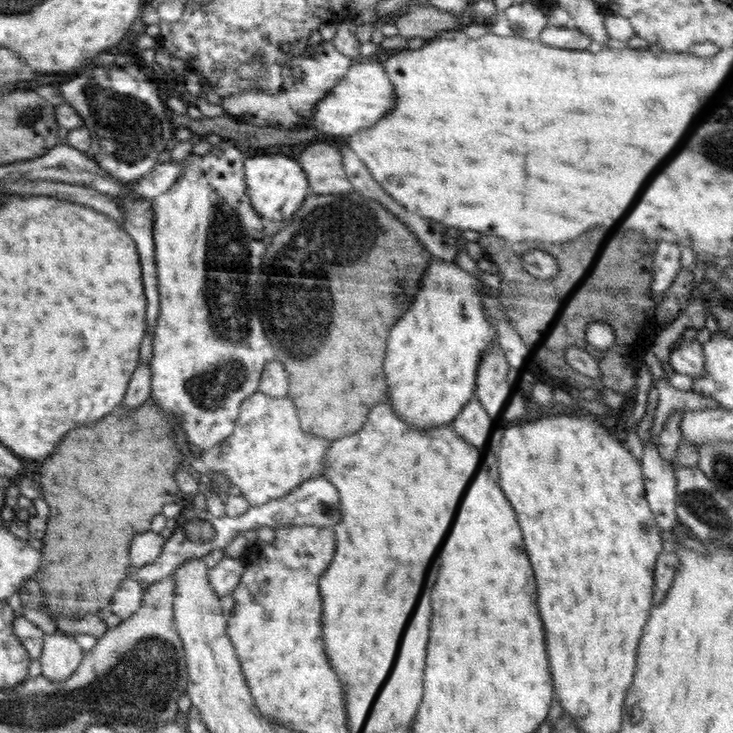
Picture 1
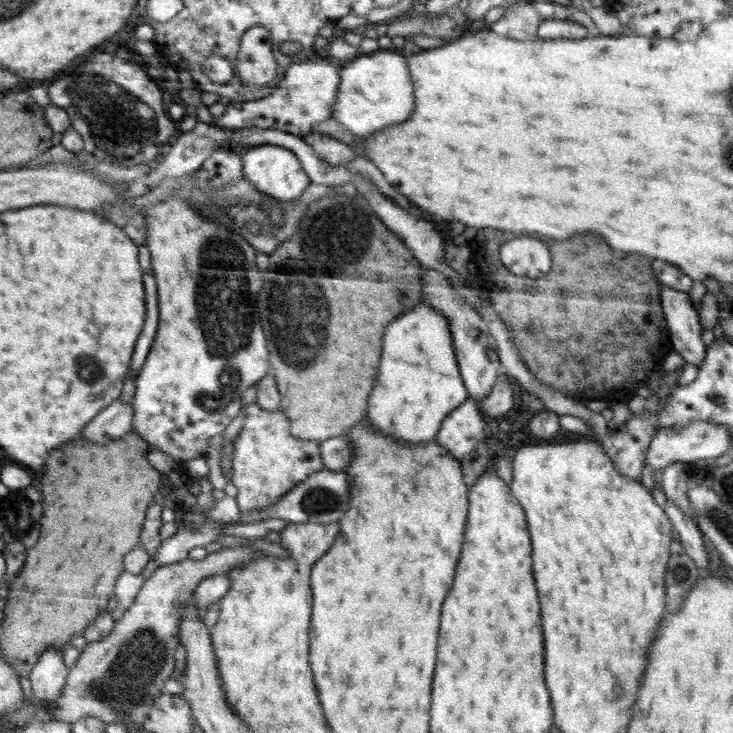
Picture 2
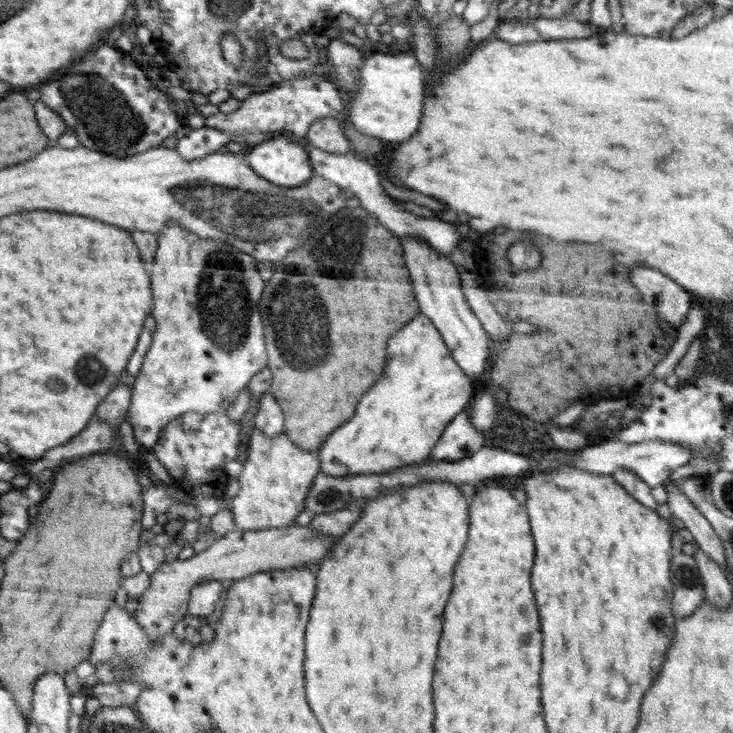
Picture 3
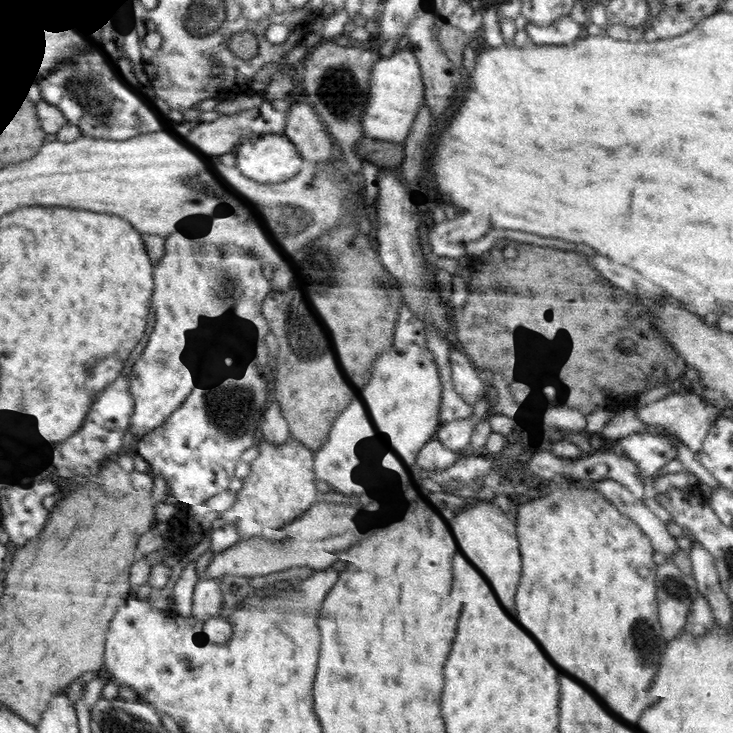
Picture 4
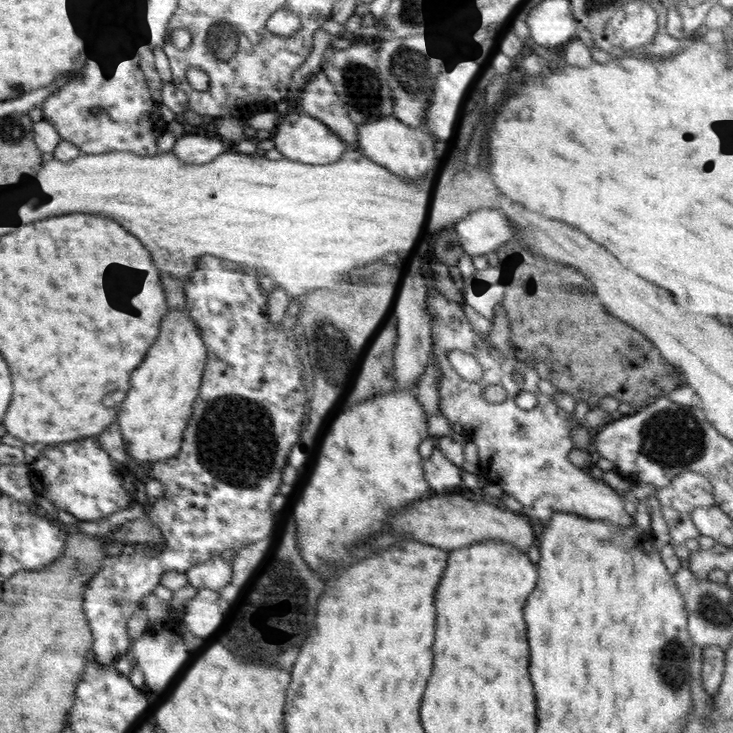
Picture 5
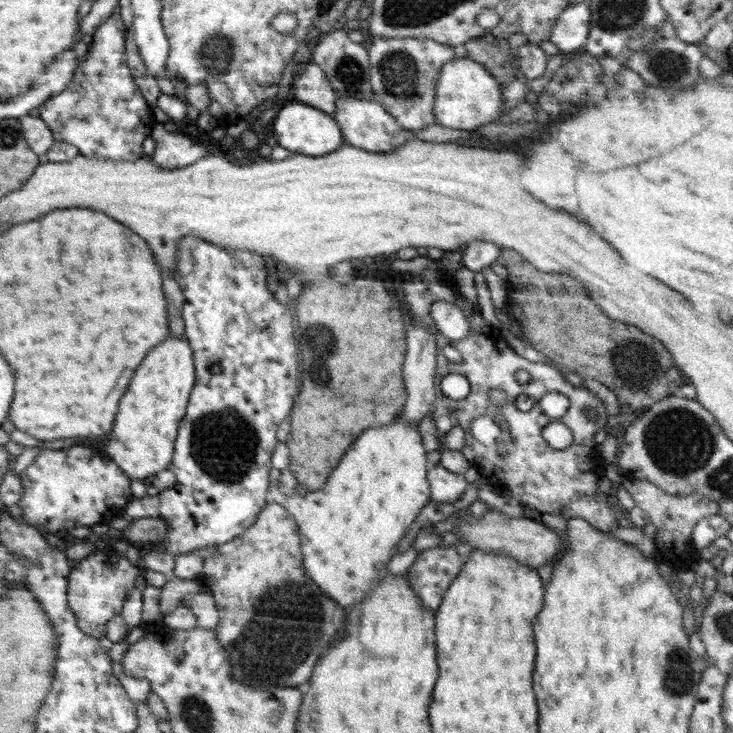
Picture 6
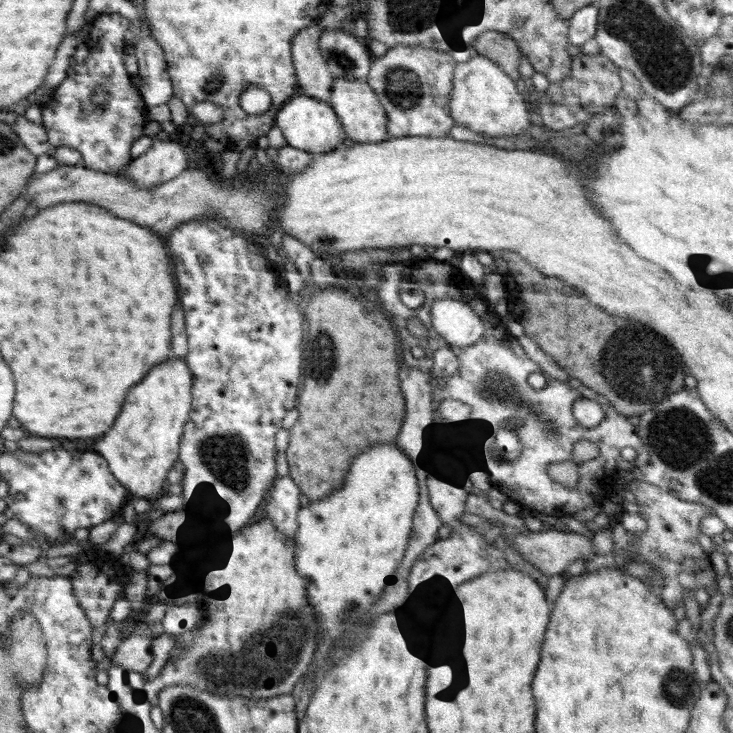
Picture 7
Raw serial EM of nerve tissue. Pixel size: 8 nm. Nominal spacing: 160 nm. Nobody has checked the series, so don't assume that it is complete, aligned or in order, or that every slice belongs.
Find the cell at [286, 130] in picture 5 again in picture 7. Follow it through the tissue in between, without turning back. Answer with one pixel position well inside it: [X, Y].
[308, 124]

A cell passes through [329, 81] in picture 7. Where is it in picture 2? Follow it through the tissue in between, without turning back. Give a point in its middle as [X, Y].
[331, 150]

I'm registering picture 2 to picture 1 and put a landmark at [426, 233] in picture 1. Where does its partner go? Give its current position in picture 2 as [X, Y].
[419, 229]

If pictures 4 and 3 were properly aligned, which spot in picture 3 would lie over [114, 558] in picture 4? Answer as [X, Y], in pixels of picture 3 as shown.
[101, 560]

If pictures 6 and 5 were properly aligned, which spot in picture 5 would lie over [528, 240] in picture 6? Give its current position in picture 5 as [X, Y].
[519, 235]

